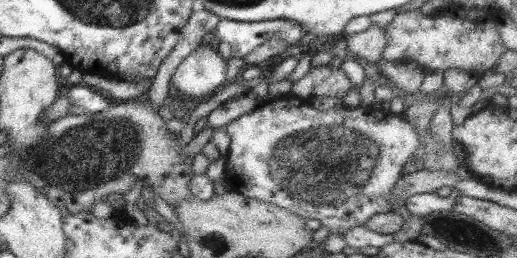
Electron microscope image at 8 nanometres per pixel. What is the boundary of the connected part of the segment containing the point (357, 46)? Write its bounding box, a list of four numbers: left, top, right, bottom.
[345,24,386,65]

